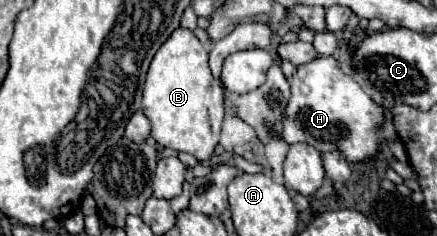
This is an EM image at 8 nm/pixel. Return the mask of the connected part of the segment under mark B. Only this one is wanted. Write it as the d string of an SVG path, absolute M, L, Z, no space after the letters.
M177 28L153 56L143 88L141 110L151 122L151 136L165 148L207 160L219 144L223 100L221 80L213 78L207 66L207 50L191 30Z

